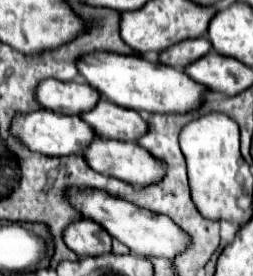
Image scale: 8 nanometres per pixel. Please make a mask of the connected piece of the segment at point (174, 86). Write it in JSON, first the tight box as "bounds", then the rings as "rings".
{"bounds":[77,52,209,114],"rings":[[[91,52],[79,58],[77,68],[93,88],[107,96],[107,100],[137,112],[187,114],[201,108],[201,104],[205,102],[205,94],[209,92],[203,84],[193,82],[183,70],[165,66],[161,62],[151,62],[137,54],[125,56],[115,52]]]}

